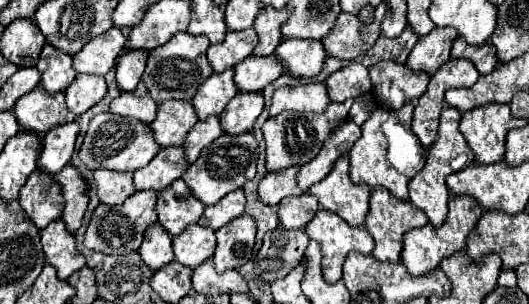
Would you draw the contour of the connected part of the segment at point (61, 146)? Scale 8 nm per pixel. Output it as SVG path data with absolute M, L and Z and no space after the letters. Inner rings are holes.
M74 121L64 123L60 127L52 127L42 139L42 155L38 159L38 169L48 173L62 171L62 167L68 165L74 153L74 143L78 133L80 127Z

